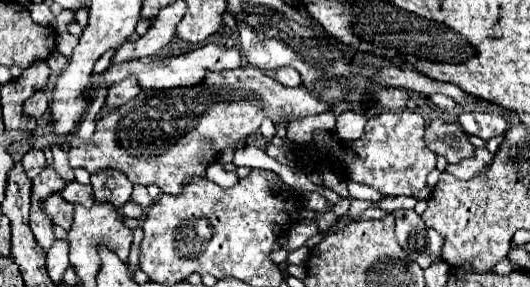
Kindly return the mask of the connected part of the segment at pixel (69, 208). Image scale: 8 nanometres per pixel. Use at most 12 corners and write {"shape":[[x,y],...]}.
{"shape":[[52,194],[44,204],[54,224],[70,230],[74,204],[60,194]]}

